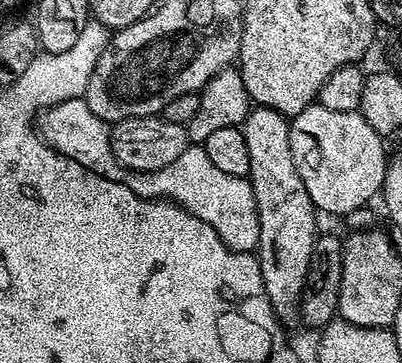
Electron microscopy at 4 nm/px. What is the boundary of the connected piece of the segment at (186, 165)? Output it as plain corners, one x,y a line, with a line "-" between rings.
84,98
59,102
40,113
39,135
50,148
71,158
71,162
79,162
79,166
87,166
87,170
108,180
120,180
143,198
170,200
195,214
195,218
203,218
203,222
207,222
207,226
219,234
219,238
232,252
253,252
256,249
259,214
253,187
246,177
226,174
224,170
211,166
211,158
207,158
205,147
185,148
175,162
167,162
167,166
158,172
130,172
115,158
110,125
89,109

